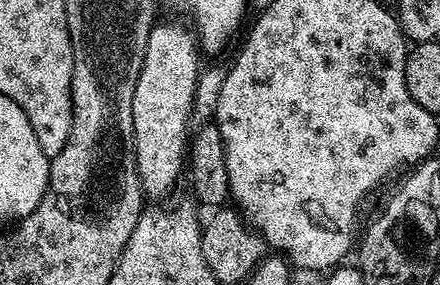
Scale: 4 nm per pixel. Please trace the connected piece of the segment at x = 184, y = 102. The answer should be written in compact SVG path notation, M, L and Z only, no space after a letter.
M158 22L151 29L139 59L141 72L131 105L133 159L141 190L153 201L164 200L161 199L164 195L172 193L187 163L187 136L191 131L193 98L199 74L199 40L186 27L181 23Z

